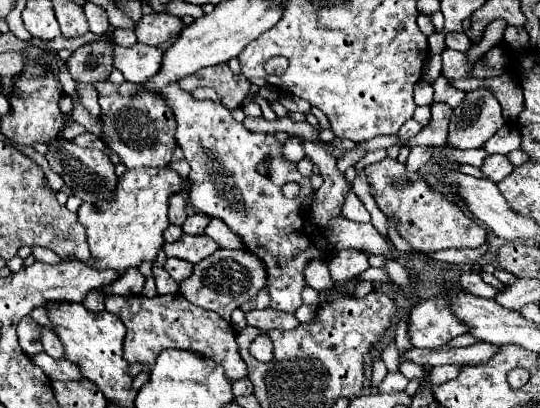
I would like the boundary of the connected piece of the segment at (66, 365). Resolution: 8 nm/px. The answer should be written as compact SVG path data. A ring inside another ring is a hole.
M39 353L39 355L33 355L31 361L35 365L39 365L51 381L55 381L55 379L59 379L59 381L83 379L81 369L77 369L77 363L73 363L69 359L53 359L47 353Z

